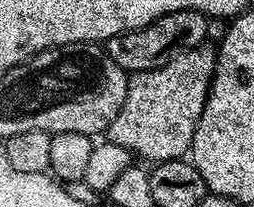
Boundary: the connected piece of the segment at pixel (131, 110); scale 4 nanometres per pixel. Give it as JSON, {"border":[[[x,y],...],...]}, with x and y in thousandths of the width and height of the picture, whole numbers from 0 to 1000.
{"border":[[[819,227],[732,242],[606,338],[508,362],[496,493],[480,493],[480,531],[433,589],[421,671],[492,715],[524,758],[555,754],[567,773],[598,773],[594,783],[736,758],[756,710],[772,594],[795,551],[803,498],[819,488],[819,430],[835,420],[835,357],[850,333],[850,232]]]}

